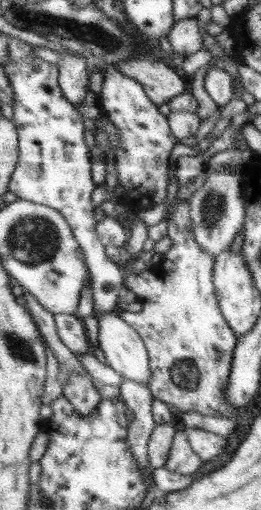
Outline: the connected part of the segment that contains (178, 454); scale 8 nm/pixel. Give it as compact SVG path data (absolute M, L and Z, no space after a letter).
M183 431L175 432L164 466L181 475L193 475L201 469L202 461L199 459L199 455L193 451L190 443L187 443L187 435Z

